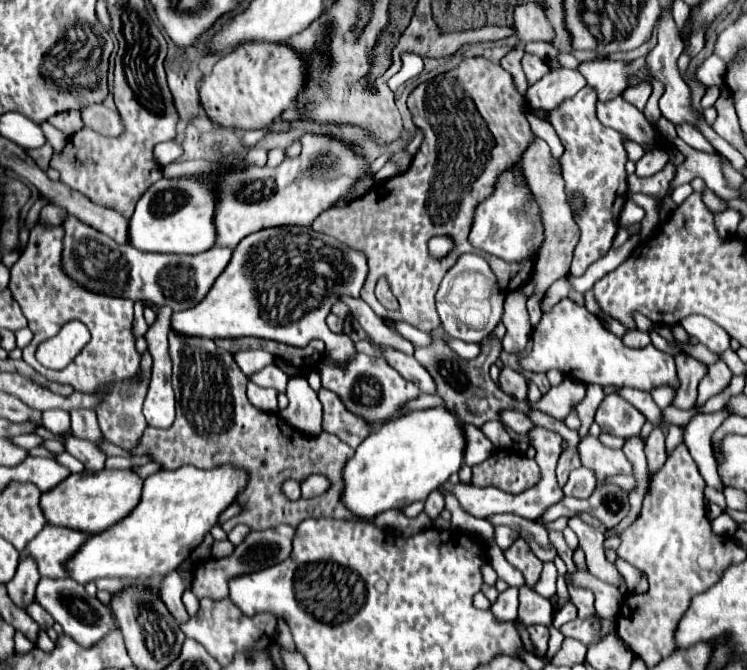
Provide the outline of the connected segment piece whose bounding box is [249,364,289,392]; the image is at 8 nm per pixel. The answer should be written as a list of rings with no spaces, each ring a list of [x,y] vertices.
[[[269,364],[267,368],[263,368],[261,372],[253,374],[249,380],[253,380],[257,386],[261,388],[275,388],[277,392],[285,392],[285,384],[289,380],[289,376],[275,364]]]

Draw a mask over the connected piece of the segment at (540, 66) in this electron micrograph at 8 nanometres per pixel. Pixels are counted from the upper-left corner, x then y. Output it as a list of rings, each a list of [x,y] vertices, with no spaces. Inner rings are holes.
[[[525,54],[523,56],[523,70],[525,70],[525,76],[527,76],[527,82],[529,86],[535,84],[537,80],[541,80],[547,72],[549,72],[549,66],[545,60],[541,60],[539,56],[535,54]]]

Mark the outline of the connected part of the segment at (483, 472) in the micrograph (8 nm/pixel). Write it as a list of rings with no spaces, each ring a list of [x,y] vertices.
[[[497,450],[485,462],[473,466],[473,486],[495,486],[509,494],[521,494],[541,478],[539,468],[521,468],[519,456],[511,450]]]

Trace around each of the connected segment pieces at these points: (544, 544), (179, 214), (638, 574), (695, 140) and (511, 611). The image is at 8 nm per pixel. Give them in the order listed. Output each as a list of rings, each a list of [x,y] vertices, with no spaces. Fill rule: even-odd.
[[[509,512],[505,514],[497,514],[497,516],[487,516],[487,522],[491,522],[493,526],[509,526],[513,528],[527,544],[529,548],[533,548],[533,552],[537,554],[539,560],[555,560],[557,558],[557,550],[555,546],[549,542],[545,528],[535,522],[535,520],[525,520],[521,516],[513,516]]]
[[[181,178],[151,184],[135,206],[129,220],[129,244],[141,252],[169,252],[169,254],[199,254],[215,244],[215,196],[197,180]]]
[[[617,558],[615,566],[624,577],[629,591],[635,593],[644,593],[648,590],[647,577],[637,568],[624,561],[621,558]]]
[[[689,124],[676,126],[676,132],[678,137],[686,144],[689,144],[691,148],[695,148],[695,150],[703,150],[703,152],[711,152],[713,146],[703,138],[701,132],[697,132],[695,128],[689,128]]]
[[[507,588],[505,592],[501,592],[497,602],[491,606],[491,610],[501,622],[515,620],[517,618],[517,588]]]

